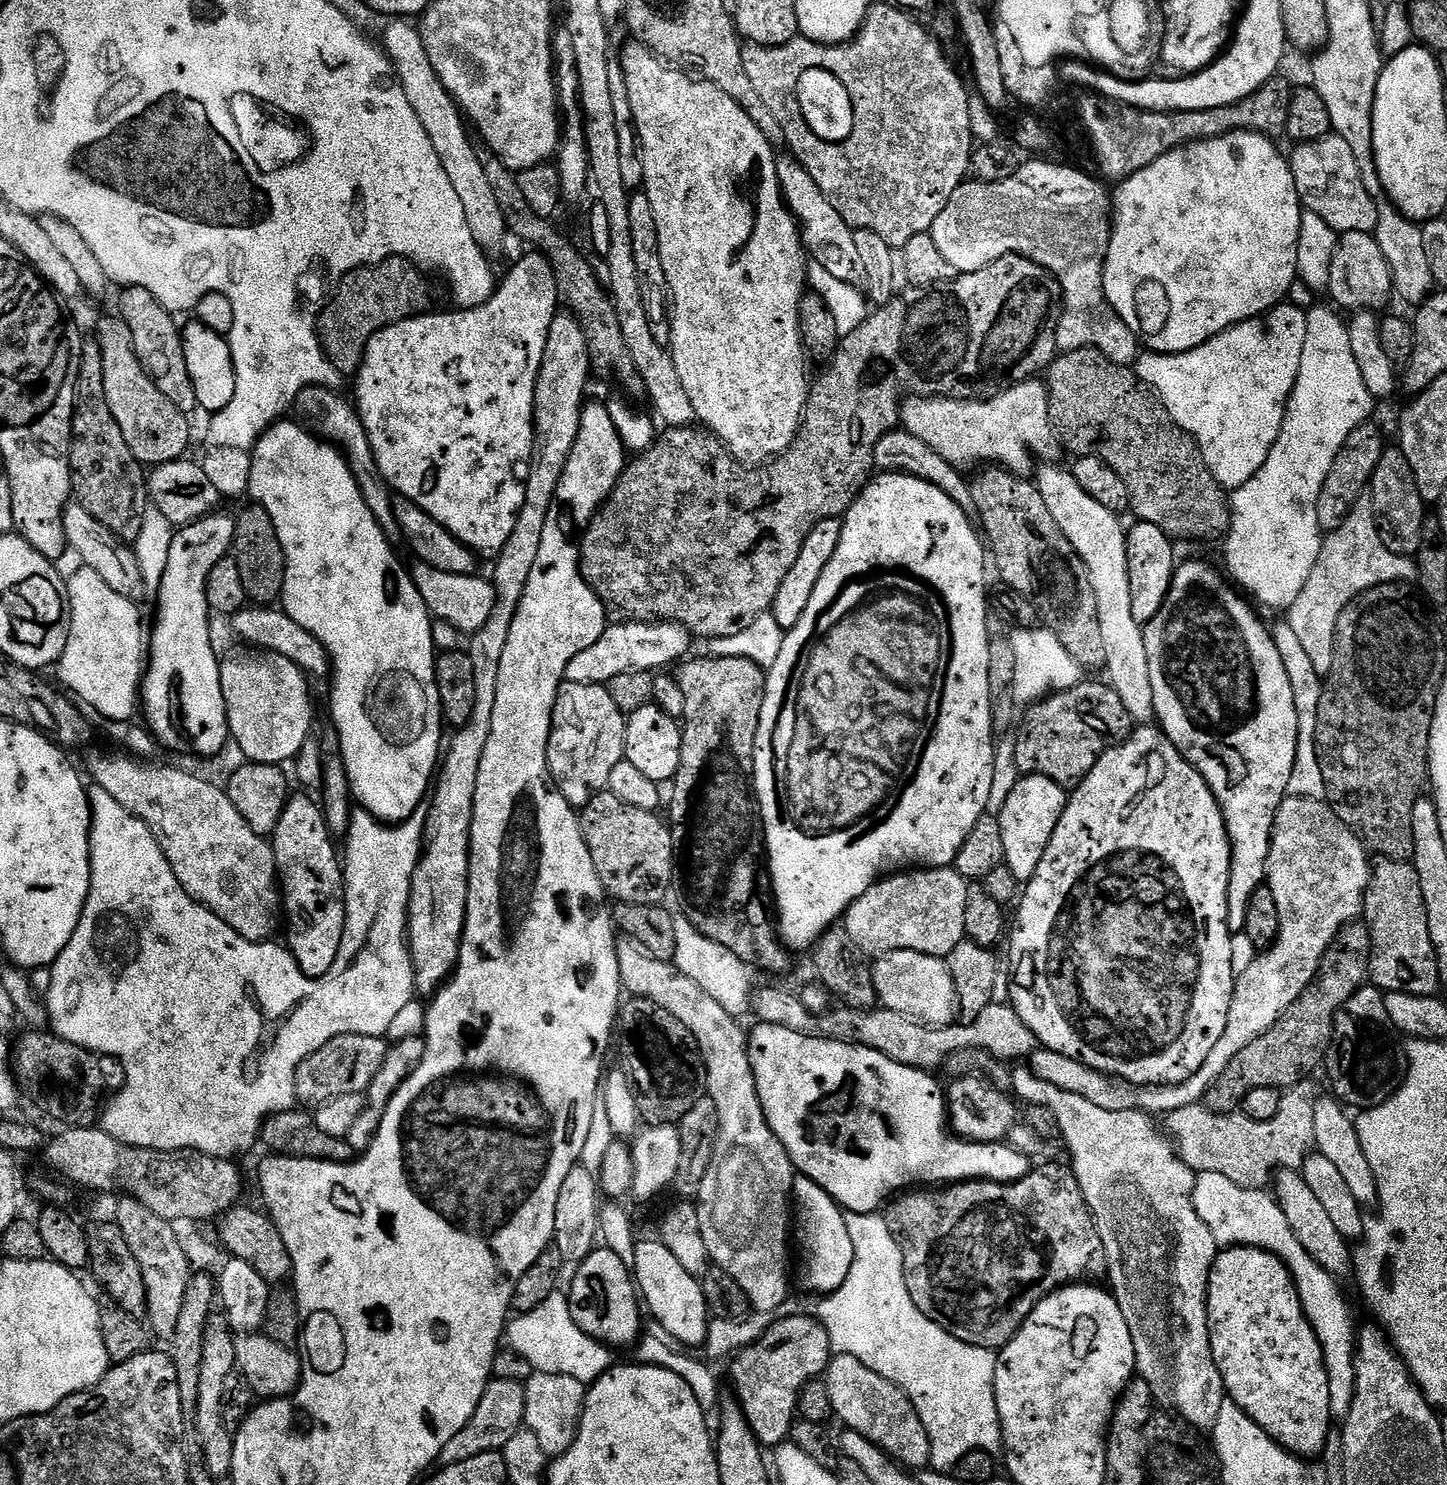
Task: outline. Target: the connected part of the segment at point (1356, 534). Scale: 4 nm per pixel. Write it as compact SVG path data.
M1358 503L1352 507L1352 513L1346 522L1342 522L1342 526L1323 537L1314 570L1310 570L1306 586L1302 586L1302 594L1298 594L1291 608L1287 609L1286 623L1290 630L1294 630L1317 674L1322 678L1327 677L1334 666L1336 623L1345 606L1374 586L1416 579L1415 559L1392 554L1383 545L1371 503Z

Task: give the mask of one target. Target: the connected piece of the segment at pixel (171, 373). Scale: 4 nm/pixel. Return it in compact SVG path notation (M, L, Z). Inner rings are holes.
M124 288L121 293L118 314L134 338L134 350L138 354L138 362L142 362L142 370L146 370L150 382L154 382L154 386L158 386L162 395L173 406L178 406L180 412L192 414L192 411L197 411L194 385L183 354L182 328L180 324L176 325L177 317L167 312L154 298L154 294L150 294L150 290Z

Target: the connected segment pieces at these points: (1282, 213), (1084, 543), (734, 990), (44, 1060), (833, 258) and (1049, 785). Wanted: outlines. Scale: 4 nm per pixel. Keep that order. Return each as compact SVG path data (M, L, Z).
M1231 132L1225 136L1218 138L1210 138L1209 140L1199 140L1193 144L1183 144L1181 148L1172 148L1162 158L1158 158L1158 162L1150 162L1150 166L1146 166L1146 170L1138 170L1133 176L1129 176L1126 180L1121 180L1115 185L1114 195L1110 200L1110 219L1112 222L1112 237L1110 238L1110 246L1106 254L1106 262L1104 263L1104 293L1108 299L1109 306L1118 314L1118 318L1122 318L1122 322L1126 322L1126 326L1133 334L1136 335L1137 341L1147 351L1159 352L1161 354L1175 354L1177 352L1189 352L1198 346L1202 346L1206 342L1210 342L1210 338L1214 338L1218 334L1222 334L1228 328L1234 327L1247 320L1254 319L1255 316L1263 316L1265 312L1269 312L1272 308L1277 307L1281 303L1280 300L1292 288L1292 283L1297 283L1296 259L1298 258L1298 234L1300 233L1300 214L1302 205L1300 195L1296 189L1294 182L1294 174L1292 166L1287 155L1280 156L1280 152L1275 148L1273 141L1267 136L1261 136L1258 132Z
M1048 464L1035 471L1034 483L1039 493L1042 494L1046 508L1053 515L1054 522L1062 530L1063 536L1070 542L1071 548L1075 550L1083 563L1084 571L1095 594L1095 605L1098 606L1098 622L1101 627L1102 642L1105 646L1106 662L1104 670L1105 673L1108 672L1107 683L1118 694L1122 706L1125 706L1126 712L1130 714L1133 723L1151 723L1155 719L1154 692L1150 683L1143 627L1134 618L1133 598L1130 597L1128 545L1125 527L1120 526L1119 520L1121 519L1115 513L1106 510L1104 506L1099 505L1094 498L1082 490L1082 486L1078 485L1069 469Z
M683 914L673 915L672 921L680 972L686 974L686 978L698 982L698 986L702 986L702 990L706 990L706 994L710 994L710 998L714 998L714 1002L722 1006L722 1010L737 1018L743 1017L743 1012L749 1011L754 995L753 969L734 954L730 954L726 946L718 946L718 942L710 942L710 938L698 934L696 927Z
M28 1030L20 1041L13 1043L10 1048L10 1063L12 1075L16 1077L17 1085L25 1097L28 1096L48 1116L61 1120L61 1125L69 1128L94 1128L101 1119L102 1100L100 1091L104 1088L104 1072L100 1069L101 1061L85 1048L76 1048L62 1037L51 1031Z
M781 155L776 161L776 169L780 193L784 196L788 211L796 219L805 251L817 256L815 265L826 269L828 275L838 278L840 282L861 290L867 289L866 270L858 258L858 246L854 246L854 229L844 221L842 214L838 214L838 210L834 210L834 206L830 206L826 194L818 190L818 182L814 182L814 178L810 178L807 170L791 155Z
M1021 775L1014 790L1010 790L1010 798L1006 798L1006 806L1002 806L998 817L1002 826L1003 865L1019 882L1027 882L1034 878L1038 870L1038 862L1042 862L1042 854L1046 854L1046 846L1050 838L1054 838L1054 830L1058 830L1058 822L1068 805L1069 793L1058 782L1045 776Z

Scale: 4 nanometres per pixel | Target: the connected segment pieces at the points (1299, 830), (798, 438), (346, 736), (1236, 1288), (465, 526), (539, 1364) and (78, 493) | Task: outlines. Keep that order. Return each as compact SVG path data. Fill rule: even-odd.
M1285 796L1274 818L1274 830L1268 855L1266 887L1278 902L1280 933L1267 952L1261 952L1246 974L1236 977L1236 989L1226 1018L1226 1031L1210 1050L1202 1070L1186 1082L1163 1086L1129 1086L1103 1076L1074 1058L1041 1047L1030 1056L1030 1067L1035 1076L1058 1090L1078 1094L1102 1110L1128 1110L1149 1114L1167 1114L1203 1101L1209 1086L1214 1083L1278 1018L1295 1002L1320 970L1328 949L1337 943L1342 929L1353 923L1364 911L1364 895L1368 879L1372 877L1370 856L1364 844L1349 830L1346 822L1334 814L1324 800Z
M1003 256L990 262L982 270L957 275L956 279L948 284L941 284L934 288L912 288L904 292L898 302L893 302L883 309L886 319L896 320L892 324L892 329L870 329L871 327L865 323L858 326L858 330L840 337L840 342L836 345L836 353L830 358L830 363L827 365L829 368L825 370L824 377L817 384L815 381L811 385L808 405L804 408L804 417L800 419L800 428L792 439L792 444L771 462L753 468L740 464L715 436L696 426L668 428L661 431L652 441L652 447L646 452L639 453L633 459L636 461L633 464L631 461L625 467L618 478L616 488L604 501L596 517L584 529L582 539L579 541L580 573L594 590L594 594L604 603L605 609L612 611L613 608L620 615L617 617L625 621L681 624L692 633L693 637L704 636L705 641L717 640L746 630L750 622L754 622L771 609L774 598L778 594L778 586L782 586L786 574L790 574L794 561L798 559L798 553L802 551L802 542L806 542L810 530L814 530L814 526L818 526L818 522L823 520L843 517L848 507L856 500L858 493L873 479L874 446L878 446L880 439L900 424L900 405L905 397L931 396L938 400L989 400L1018 386L1024 380L1033 379L1037 374L1043 373L1058 355L1056 331L1061 307L1060 284L1049 272L1030 262L1025 256Z
M288 418L266 429L251 449L252 465L250 466L250 482L247 495L255 503L260 504L270 514L270 522L274 522L274 530L278 530L278 542L282 542L282 550L286 558L286 574L284 575L284 594L282 597L283 611L298 622L298 626L304 627L307 632L314 634L318 642L328 651L330 657L330 681L332 680L332 720L340 739L340 753L346 766L348 781L352 787L355 803L363 811L375 816L377 820L395 826L421 811L426 797L434 784L434 777L438 772L438 761L442 756L442 740L440 744L440 724L442 725L442 713L440 711L440 699L438 698L438 686L436 685L436 658L437 648L432 644L433 617L428 607L420 600L416 593L414 582L405 578L406 572L396 568L396 552L391 548L389 537L378 526L374 514L366 506L362 494L352 477L352 469L348 467L348 461L339 448L331 445L319 436L310 434L309 429L303 423L291 424ZM324 572L332 572L332 576L324 577Z
M1233 1246L1217 1251L1208 1279L1208 1333L1227 1399L1293 1456L1319 1457L1334 1430L1330 1378L1320 1340L1306 1318L1288 1267L1261 1248Z
M532 250L527 253L497 283L492 297L482 306L439 312L433 310L423 316L415 316L409 320L398 322L394 326L386 326L370 338L364 351L364 361L354 377L356 383L356 400L354 407L364 424L368 441L372 447L374 458L388 479L388 486L393 493L410 498L430 518L437 520L454 538L458 538L467 548L481 557L495 557L506 546L506 538L514 534L514 522L518 522L518 514L524 501L524 482L526 465L532 458L532 444L536 441L534 426L534 394L538 382L538 370L542 366L542 354L546 354L546 338L550 334L550 322L558 315L561 303L560 292L556 289L556 275L552 272L550 262L539 252Z
M563 1291L552 1292L550 1298L542 1302L542 1306L529 1312L521 1312L515 1319L506 1328L507 1347L522 1354L522 1358L526 1358L526 1362L530 1362L537 1372L566 1374L570 1378L578 1378L578 1382L587 1386L613 1367L613 1349L601 1344L593 1336L586 1335L576 1325L568 1309L568 1297Z
M85 343L80 359L80 373L76 383L76 409L72 415L72 453L68 456L72 467L72 495L102 526L125 542L134 542L142 534L142 522L150 507L148 476L145 465L134 458L114 414L106 402L106 384L102 382L102 354L100 345Z

